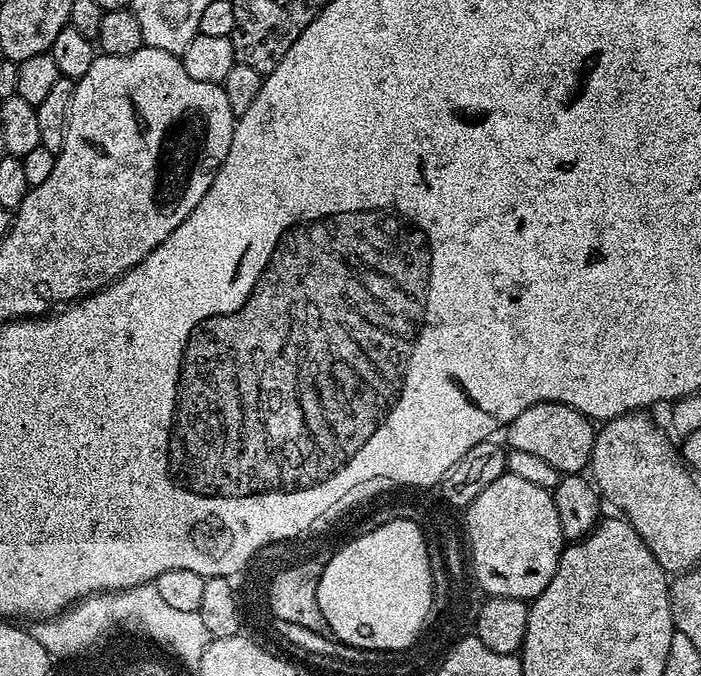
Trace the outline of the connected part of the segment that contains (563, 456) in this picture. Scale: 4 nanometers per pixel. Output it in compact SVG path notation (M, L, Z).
M538 402L522 410L522 414L508 424L506 444L511 450L522 450L525 454L543 458L561 474L580 474L592 463L596 433L593 421L578 410L558 402Z

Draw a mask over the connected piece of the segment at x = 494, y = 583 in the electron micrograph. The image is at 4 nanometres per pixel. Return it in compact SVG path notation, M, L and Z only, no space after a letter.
M505 474L498 478L498 482L490 482L488 491L484 496L474 498L463 516L463 527L472 530L470 539L476 546L478 580L482 580L484 587L490 590L490 596L531 602L538 594L542 594L542 590L546 590L550 578L554 578L554 570L558 570L560 554L566 547L562 522L558 522L558 510L554 506L554 498L549 489Z

